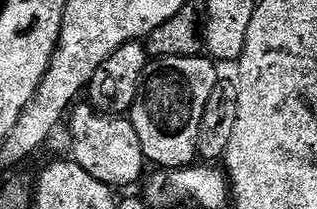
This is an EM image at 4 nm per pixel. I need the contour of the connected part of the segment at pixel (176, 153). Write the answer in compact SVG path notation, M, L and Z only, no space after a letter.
M194 55L158 60L143 77L139 96L131 106L129 118L148 164L159 169L182 169L196 162L199 153L201 121L209 93L221 81L210 58Z

